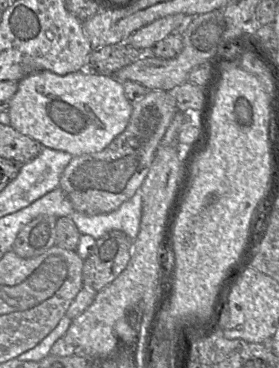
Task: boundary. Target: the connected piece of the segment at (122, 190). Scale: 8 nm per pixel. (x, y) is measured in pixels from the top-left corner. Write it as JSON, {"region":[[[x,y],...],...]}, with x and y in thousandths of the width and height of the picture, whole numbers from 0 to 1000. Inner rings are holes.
{"region":[[[534,245],[495,277],[473,277],[473,307],[448,353],[358,413],[262,427],[219,473],[211,508],[247,538],[262,565],[305,584],[337,587],[394,579],[462,543],[509,505],[563,399],[634,304],[620,250]]]}

